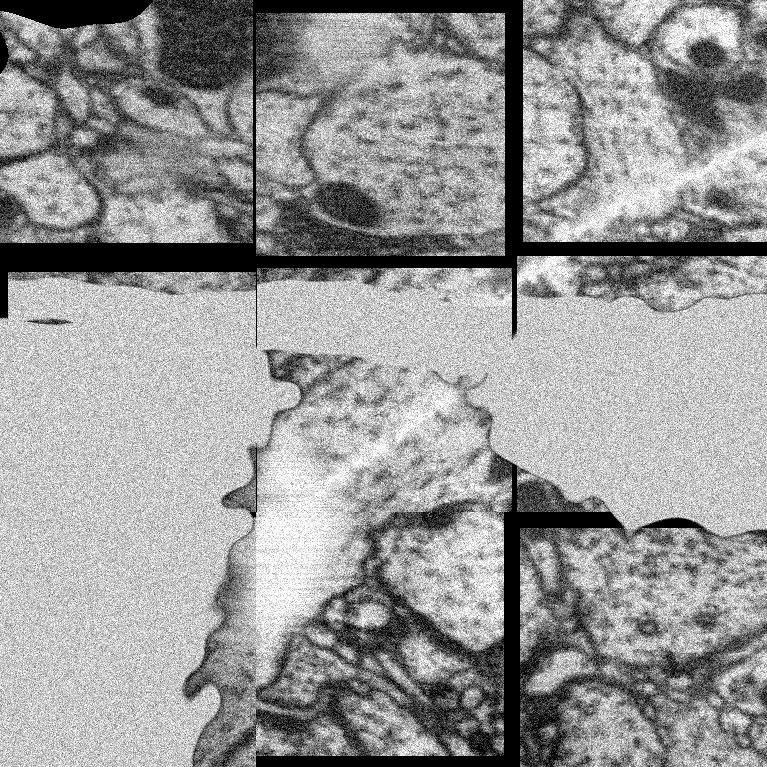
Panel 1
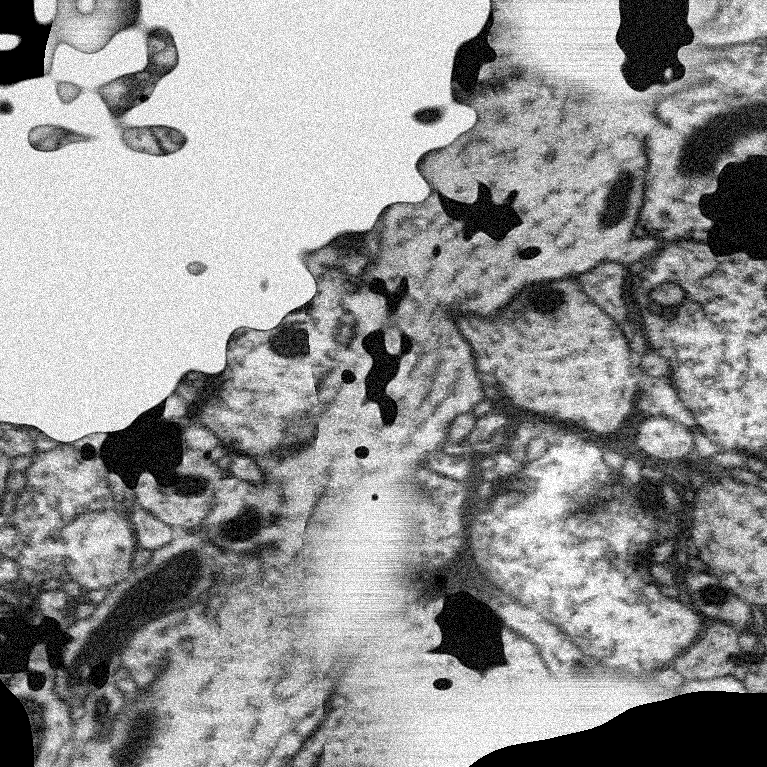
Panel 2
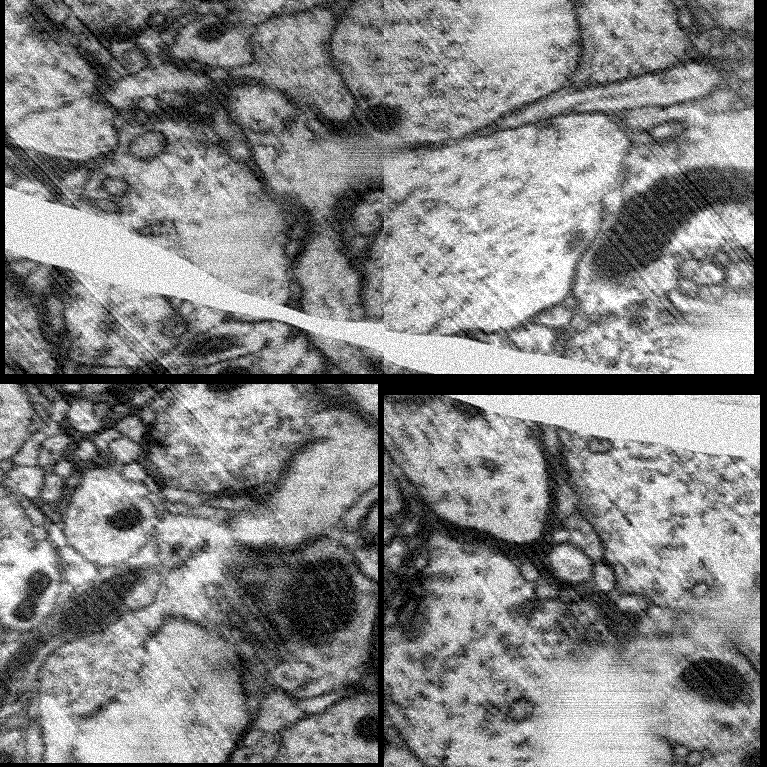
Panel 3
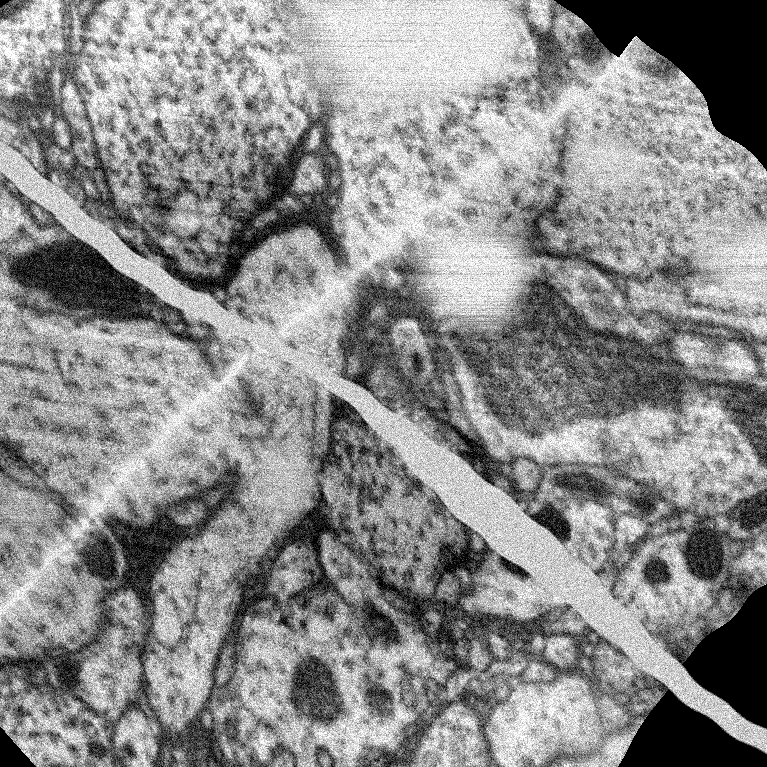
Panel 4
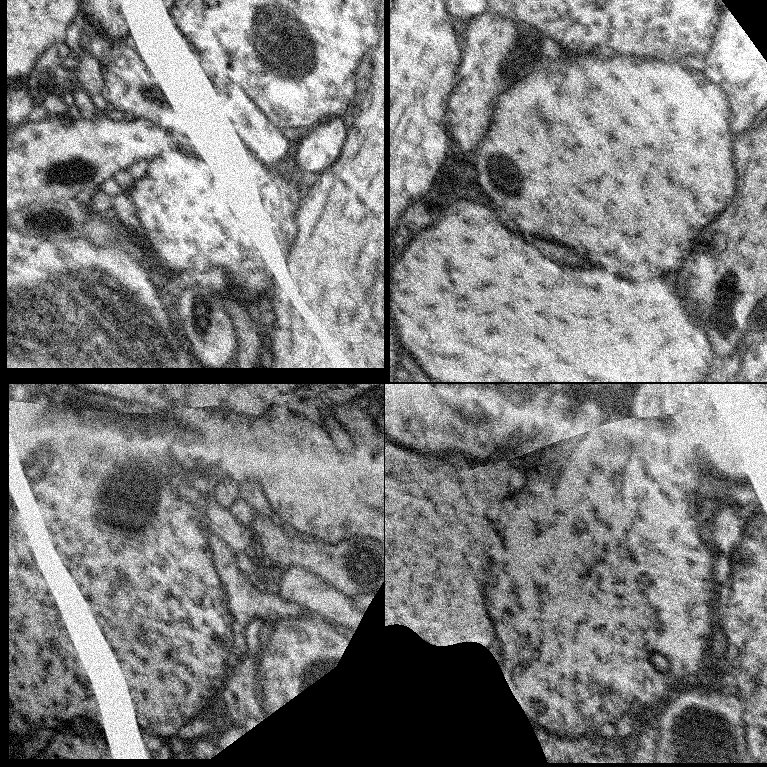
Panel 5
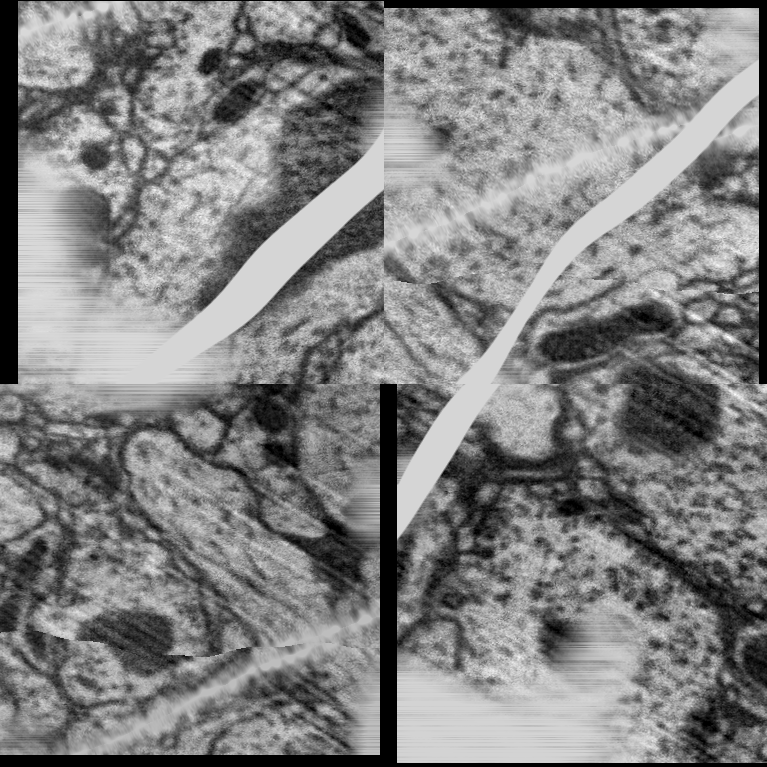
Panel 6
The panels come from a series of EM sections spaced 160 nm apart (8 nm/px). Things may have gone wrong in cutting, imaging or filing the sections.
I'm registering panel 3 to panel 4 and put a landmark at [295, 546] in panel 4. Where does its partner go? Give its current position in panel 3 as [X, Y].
[288, 291]

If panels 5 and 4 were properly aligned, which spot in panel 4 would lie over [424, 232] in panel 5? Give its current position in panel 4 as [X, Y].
[177, 491]

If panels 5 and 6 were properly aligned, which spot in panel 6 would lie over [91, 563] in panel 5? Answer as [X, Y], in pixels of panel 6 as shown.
[701, 447]

